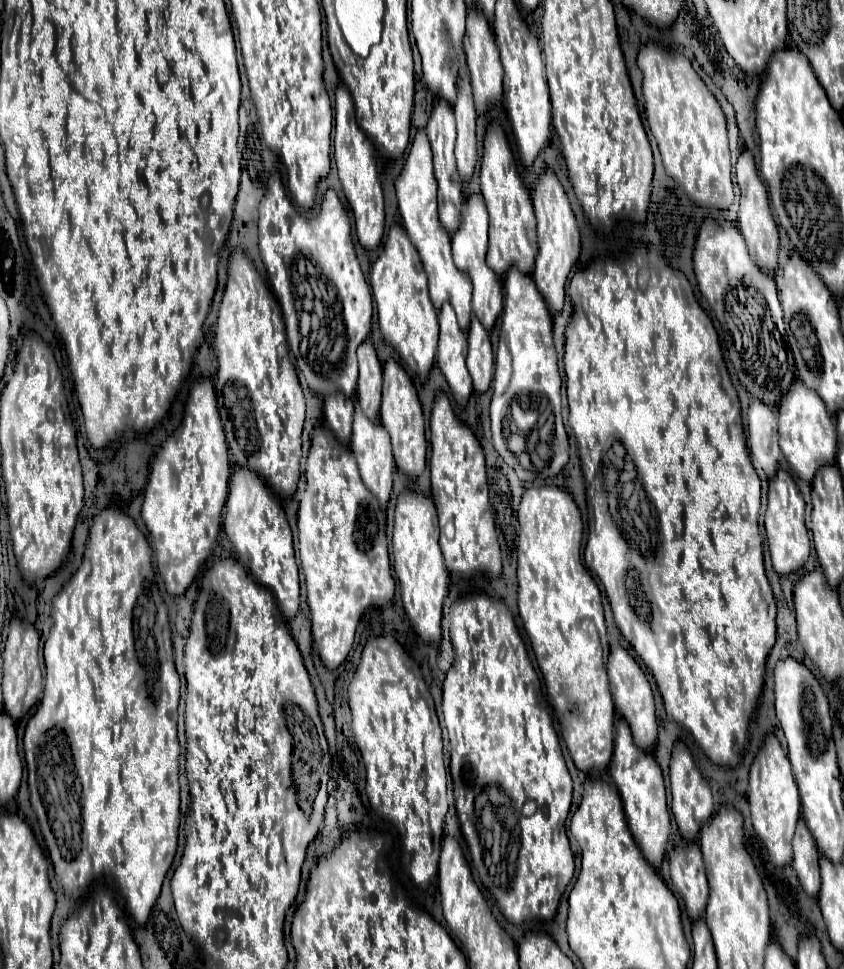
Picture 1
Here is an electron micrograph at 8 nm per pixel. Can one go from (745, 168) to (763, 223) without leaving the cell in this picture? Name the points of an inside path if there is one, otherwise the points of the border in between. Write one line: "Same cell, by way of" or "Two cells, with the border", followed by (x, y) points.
Same cell, by way of (761, 205)

